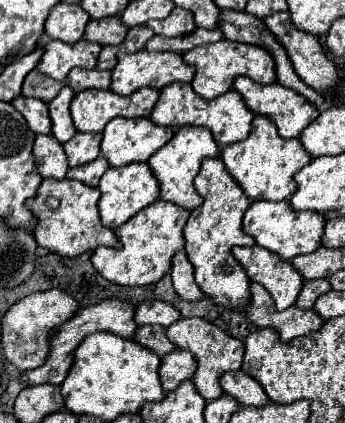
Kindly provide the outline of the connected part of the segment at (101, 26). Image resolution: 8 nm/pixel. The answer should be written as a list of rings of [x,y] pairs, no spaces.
[[[109,16],[103,20],[89,20],[85,26],[85,40],[97,42],[101,46],[119,44],[127,34],[127,26],[123,26],[119,16]]]

